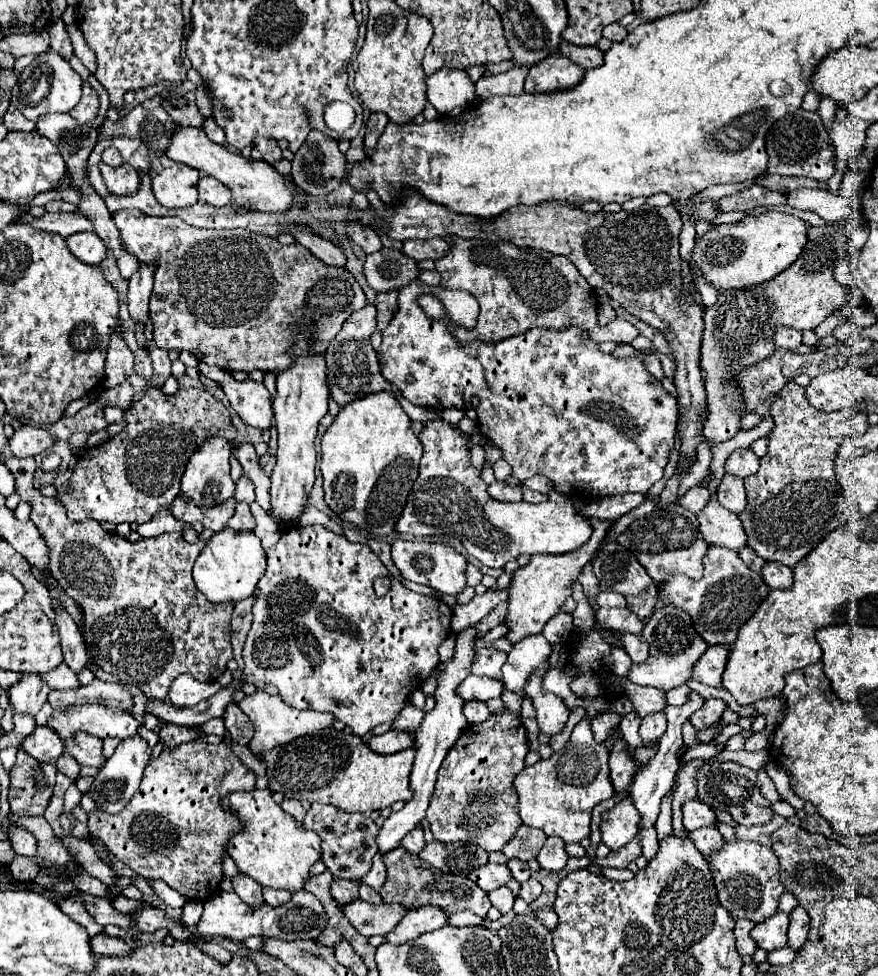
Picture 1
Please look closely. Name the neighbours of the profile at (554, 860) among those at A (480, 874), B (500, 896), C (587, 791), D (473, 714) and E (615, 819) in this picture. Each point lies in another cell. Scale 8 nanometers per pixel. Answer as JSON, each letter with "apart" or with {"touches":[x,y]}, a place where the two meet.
{"A":"apart","B":"apart","C":{"touches":[558,838]},"D":"apart","E":"apart"}

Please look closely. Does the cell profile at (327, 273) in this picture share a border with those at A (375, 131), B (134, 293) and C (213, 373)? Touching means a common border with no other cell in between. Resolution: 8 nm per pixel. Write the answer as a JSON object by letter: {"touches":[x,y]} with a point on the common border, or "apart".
{"A":"apart","B":{"touches":[153,284]},"C":{"touches":[216,366]}}

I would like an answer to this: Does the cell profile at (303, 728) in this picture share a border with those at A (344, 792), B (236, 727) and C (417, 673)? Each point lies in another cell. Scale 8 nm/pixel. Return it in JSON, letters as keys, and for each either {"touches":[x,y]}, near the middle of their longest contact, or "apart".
{"A":{"touches":[294,739]},"B":{"touches":[248,720]},"C":{"touches":[305,709]}}

